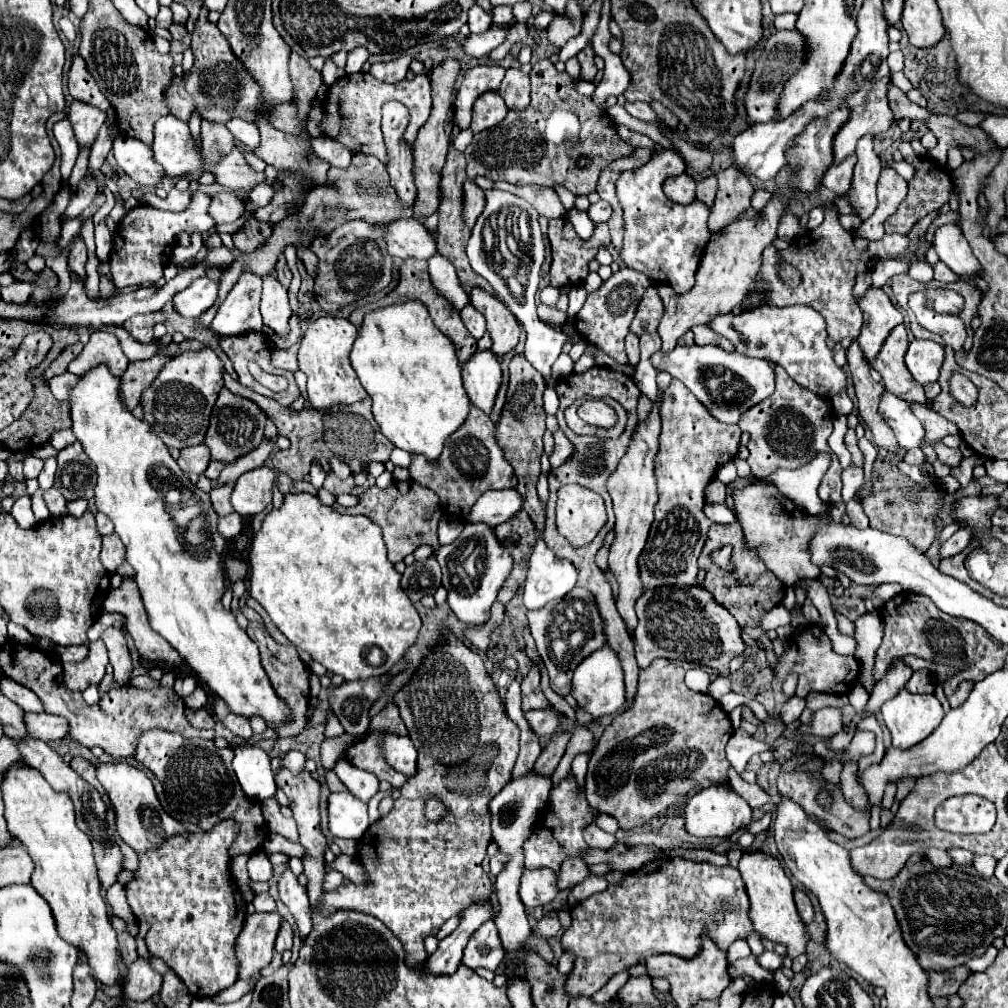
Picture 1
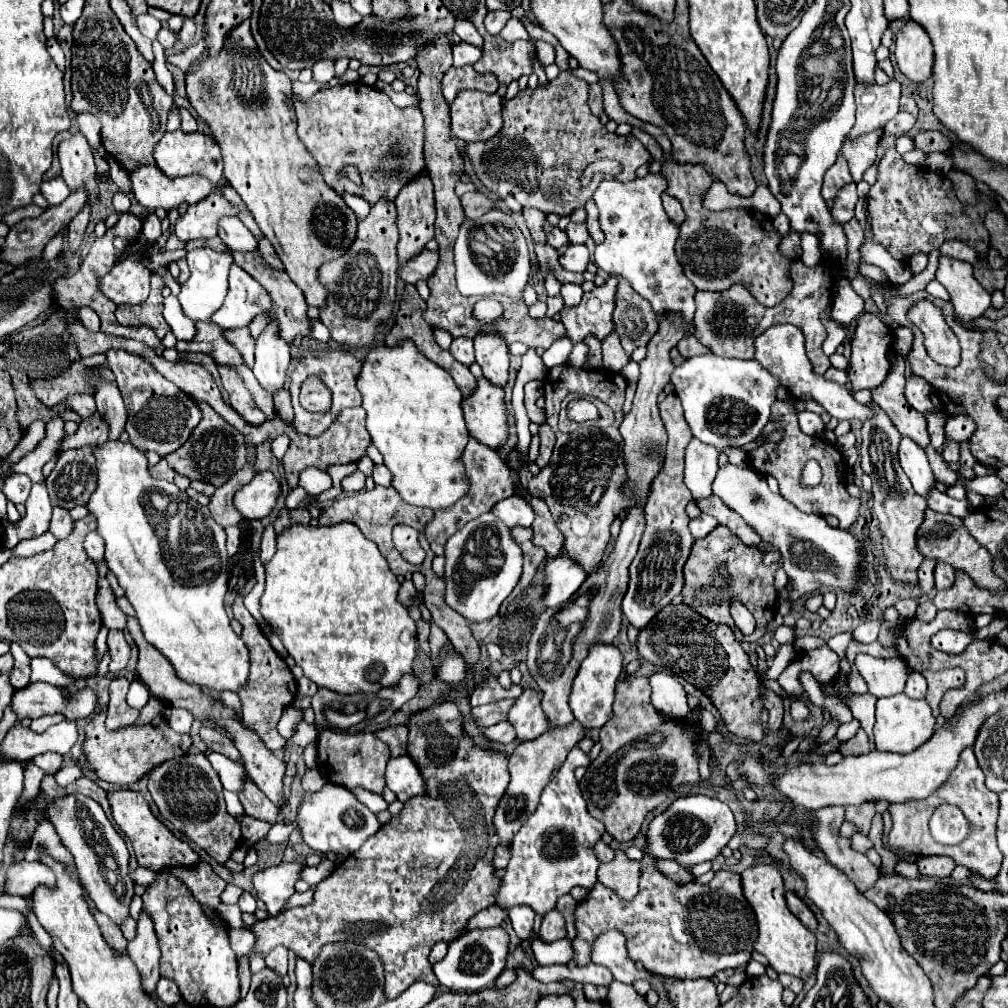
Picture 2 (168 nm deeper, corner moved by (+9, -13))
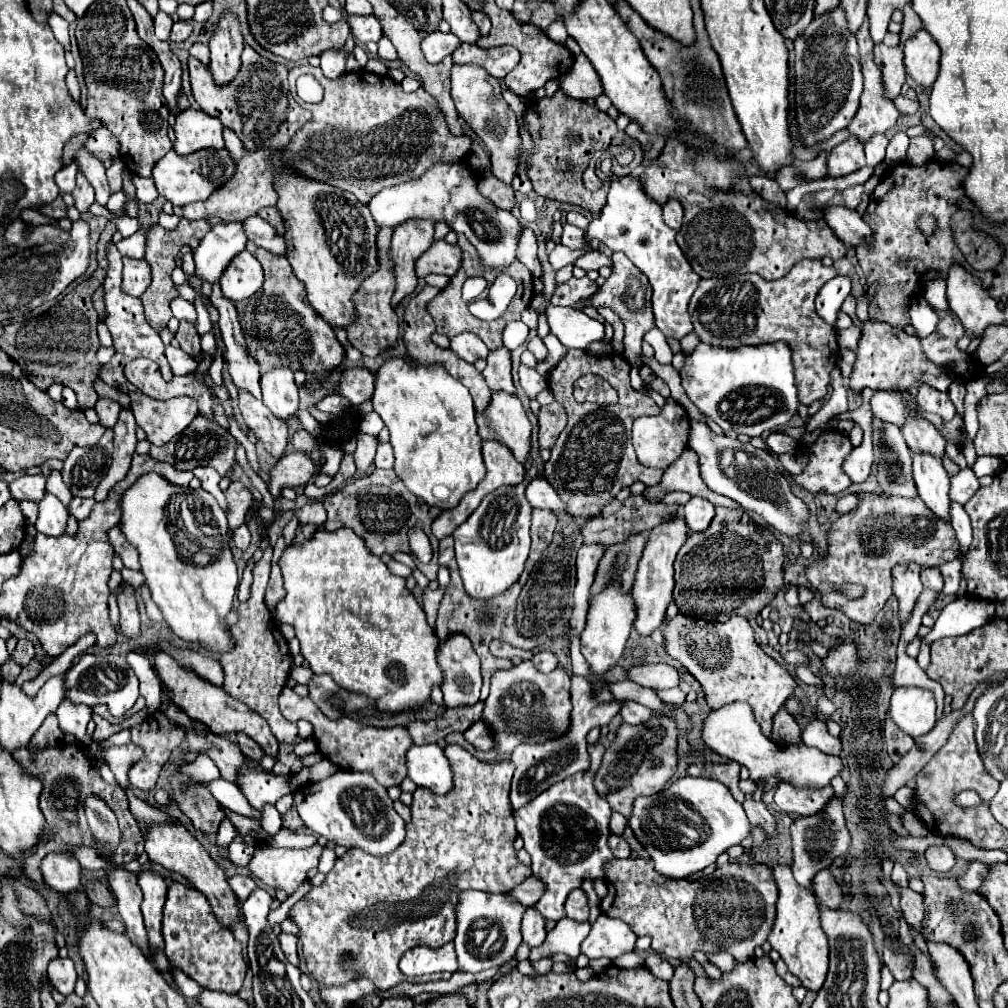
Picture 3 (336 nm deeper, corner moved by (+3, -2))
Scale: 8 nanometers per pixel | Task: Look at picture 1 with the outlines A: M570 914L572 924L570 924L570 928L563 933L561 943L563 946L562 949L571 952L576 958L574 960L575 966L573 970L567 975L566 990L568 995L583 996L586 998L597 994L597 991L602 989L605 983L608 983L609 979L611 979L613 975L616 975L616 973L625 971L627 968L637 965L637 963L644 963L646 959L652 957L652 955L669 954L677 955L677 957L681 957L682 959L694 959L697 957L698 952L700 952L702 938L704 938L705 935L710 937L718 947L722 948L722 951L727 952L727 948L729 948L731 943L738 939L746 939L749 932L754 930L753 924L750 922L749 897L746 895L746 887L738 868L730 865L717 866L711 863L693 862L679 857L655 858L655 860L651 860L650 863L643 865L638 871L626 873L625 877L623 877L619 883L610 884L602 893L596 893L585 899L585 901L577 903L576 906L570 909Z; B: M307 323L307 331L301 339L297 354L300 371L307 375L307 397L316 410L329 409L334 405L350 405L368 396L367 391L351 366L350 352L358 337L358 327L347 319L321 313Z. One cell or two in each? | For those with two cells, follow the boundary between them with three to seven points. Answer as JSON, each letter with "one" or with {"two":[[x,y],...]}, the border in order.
{"A":"one","B":"one"}

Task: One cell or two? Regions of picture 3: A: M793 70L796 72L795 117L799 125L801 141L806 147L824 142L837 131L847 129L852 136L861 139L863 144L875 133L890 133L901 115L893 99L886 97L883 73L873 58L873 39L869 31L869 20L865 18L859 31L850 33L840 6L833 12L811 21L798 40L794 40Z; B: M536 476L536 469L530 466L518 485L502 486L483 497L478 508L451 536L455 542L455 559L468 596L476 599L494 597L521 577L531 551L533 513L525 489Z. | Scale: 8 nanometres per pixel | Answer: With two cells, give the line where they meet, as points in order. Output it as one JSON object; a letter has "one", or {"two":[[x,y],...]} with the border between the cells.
{"A":{"two":[[855,34],[862,90],[848,127]]},"B":"one"}

